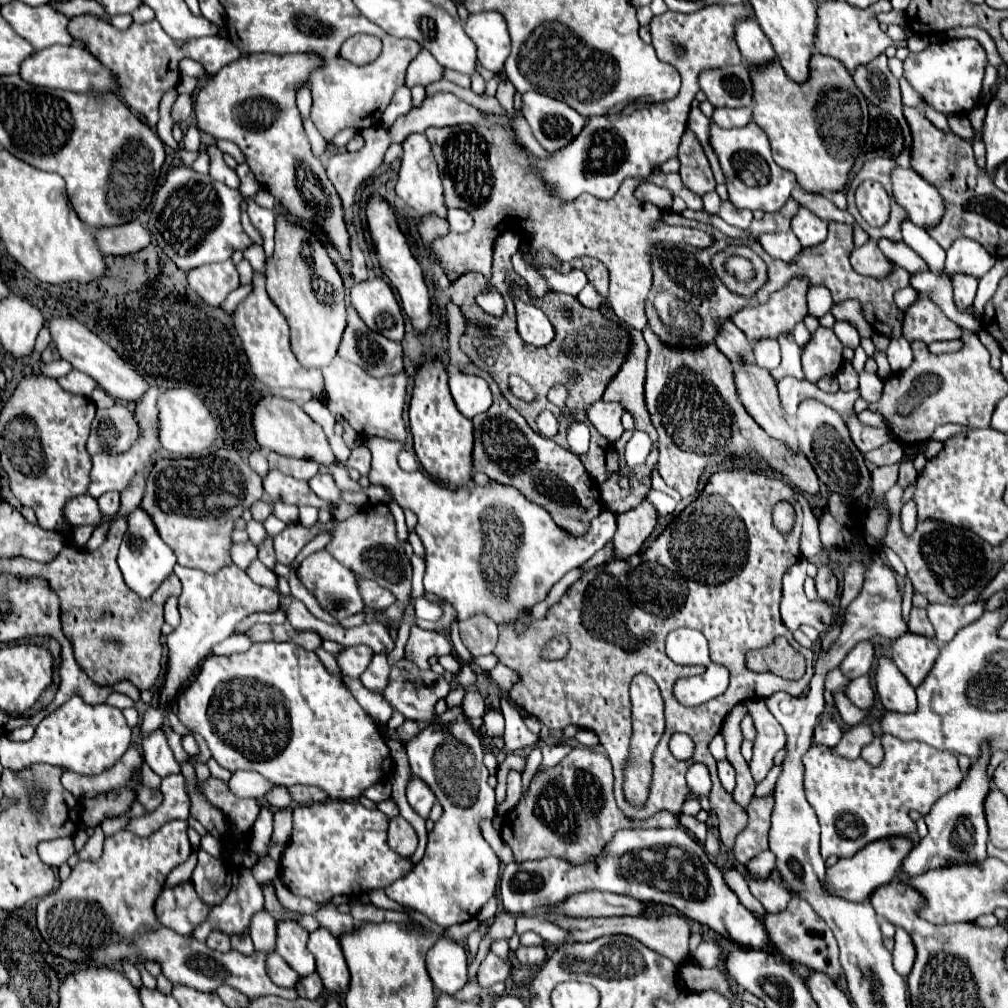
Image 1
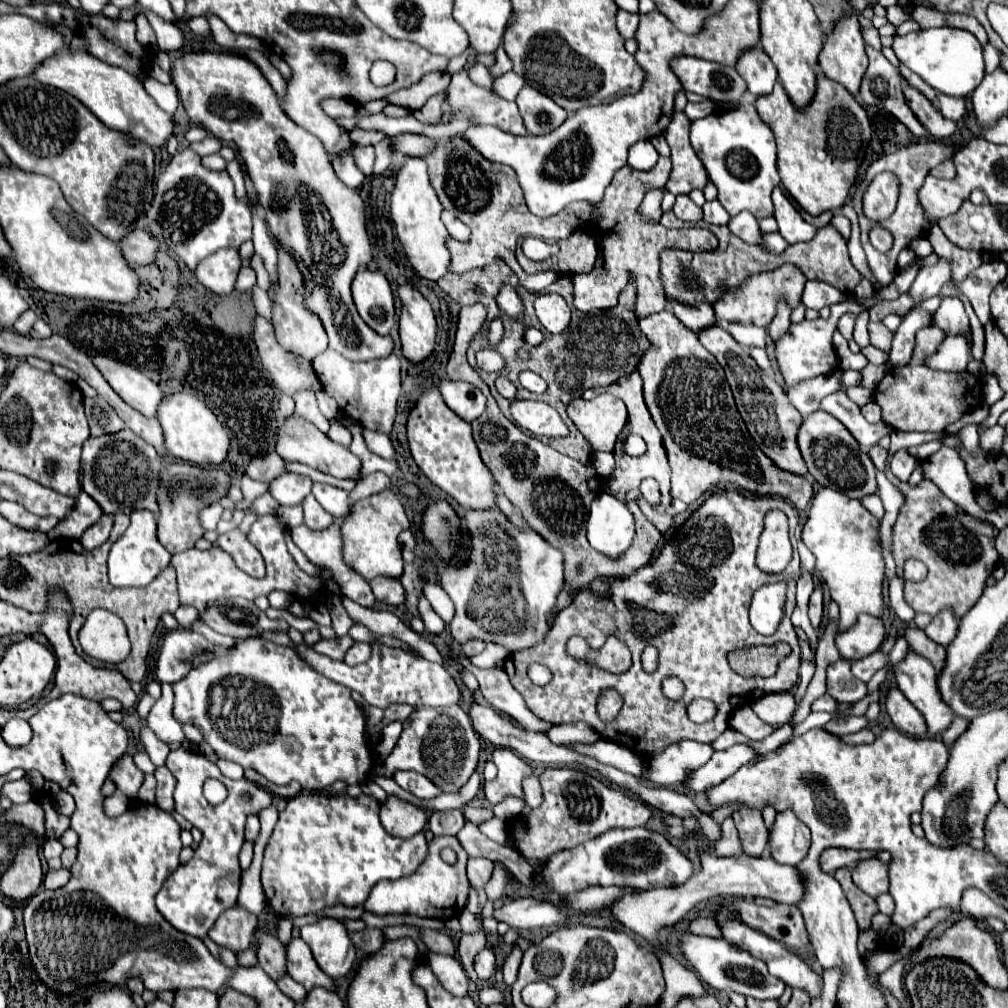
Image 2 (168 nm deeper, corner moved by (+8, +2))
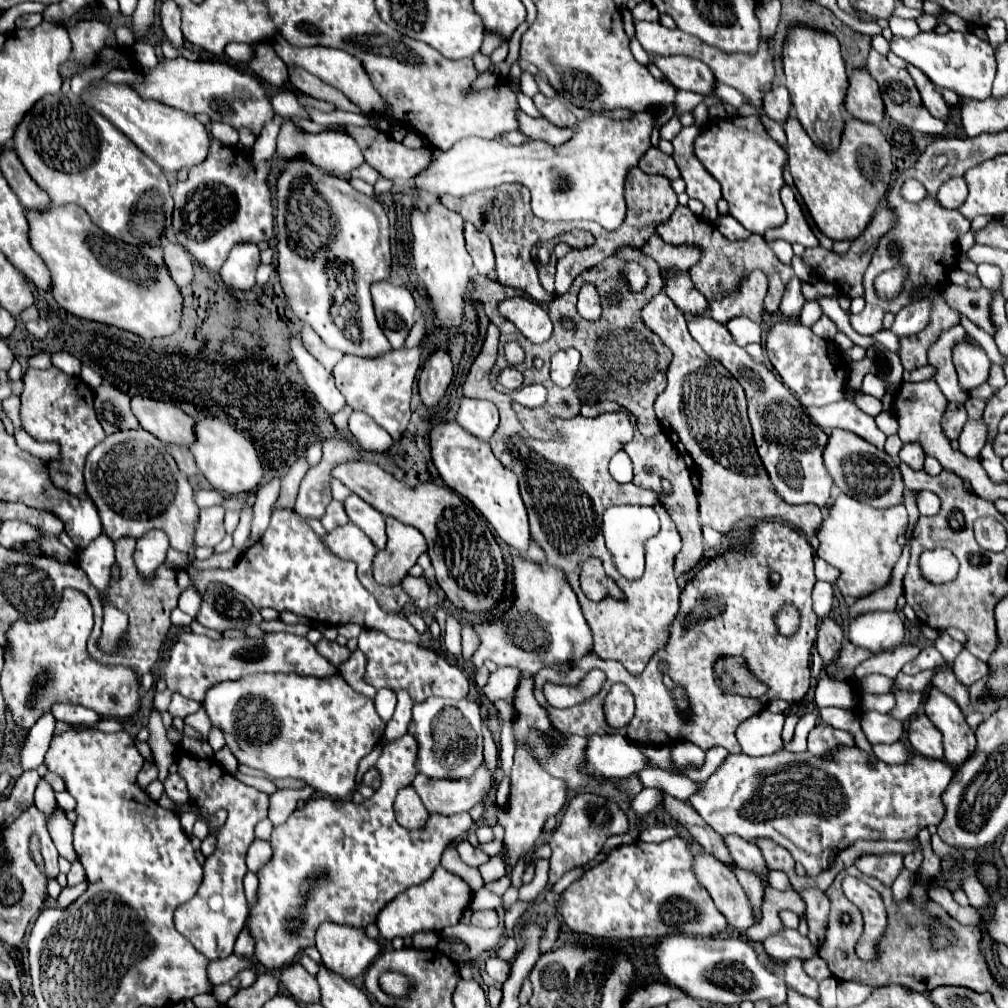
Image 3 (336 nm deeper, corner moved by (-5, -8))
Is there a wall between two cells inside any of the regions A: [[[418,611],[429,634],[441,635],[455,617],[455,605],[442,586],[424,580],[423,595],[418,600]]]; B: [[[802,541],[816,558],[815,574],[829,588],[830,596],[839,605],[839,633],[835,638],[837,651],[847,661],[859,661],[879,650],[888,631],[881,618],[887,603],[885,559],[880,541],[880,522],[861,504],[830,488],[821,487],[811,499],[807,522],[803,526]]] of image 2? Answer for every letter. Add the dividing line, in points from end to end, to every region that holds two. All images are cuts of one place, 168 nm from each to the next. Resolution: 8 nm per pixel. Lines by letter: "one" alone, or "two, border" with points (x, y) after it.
A: two, border (423, 594), (434, 611), (447, 627)
B: two, border (880, 617), (872, 616), (869, 613), (861, 613), (849, 628), (839, 633)

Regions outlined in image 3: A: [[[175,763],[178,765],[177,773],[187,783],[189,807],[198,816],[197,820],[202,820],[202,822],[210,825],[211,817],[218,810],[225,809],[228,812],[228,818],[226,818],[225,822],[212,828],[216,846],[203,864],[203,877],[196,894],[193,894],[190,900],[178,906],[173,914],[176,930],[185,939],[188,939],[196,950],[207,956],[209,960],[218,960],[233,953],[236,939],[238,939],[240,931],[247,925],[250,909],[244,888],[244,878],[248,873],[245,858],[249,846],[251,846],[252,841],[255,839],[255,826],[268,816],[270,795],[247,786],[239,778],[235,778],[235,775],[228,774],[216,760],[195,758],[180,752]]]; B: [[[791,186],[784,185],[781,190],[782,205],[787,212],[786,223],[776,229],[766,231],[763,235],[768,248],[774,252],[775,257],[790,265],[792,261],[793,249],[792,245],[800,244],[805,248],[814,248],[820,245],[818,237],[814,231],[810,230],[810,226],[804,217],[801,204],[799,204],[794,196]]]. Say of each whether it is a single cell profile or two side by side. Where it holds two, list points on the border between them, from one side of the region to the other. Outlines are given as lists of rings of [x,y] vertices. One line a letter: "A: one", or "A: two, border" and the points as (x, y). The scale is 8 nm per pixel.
A: one
B: two, border (766, 242), (772, 238), (780, 238), (791, 245)

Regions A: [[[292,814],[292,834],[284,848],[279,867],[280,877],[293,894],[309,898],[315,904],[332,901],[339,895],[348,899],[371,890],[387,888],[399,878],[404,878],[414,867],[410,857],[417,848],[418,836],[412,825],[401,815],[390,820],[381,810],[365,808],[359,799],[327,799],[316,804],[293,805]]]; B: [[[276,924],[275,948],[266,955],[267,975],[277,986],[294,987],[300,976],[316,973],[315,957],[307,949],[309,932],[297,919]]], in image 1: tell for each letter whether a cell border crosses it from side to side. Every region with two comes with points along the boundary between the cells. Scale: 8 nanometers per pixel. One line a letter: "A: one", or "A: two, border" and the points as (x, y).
A: two, border (390, 820), (387, 824), (386, 842), (397, 853), (409, 859)
B: two, border (274, 950), (287, 964), (299, 977)

